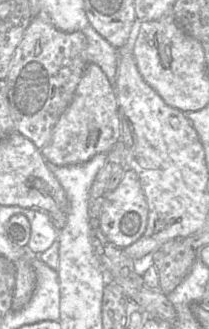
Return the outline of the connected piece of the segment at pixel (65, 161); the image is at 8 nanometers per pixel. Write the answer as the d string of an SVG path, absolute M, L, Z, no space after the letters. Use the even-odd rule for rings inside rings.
M88 63L73 98L53 127L50 142L41 149L46 161L57 166L85 163L98 153L107 153L120 140L120 118L115 86L103 70Z

